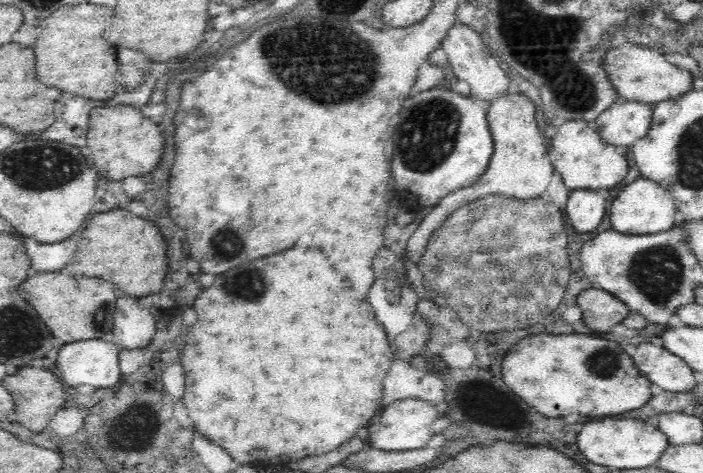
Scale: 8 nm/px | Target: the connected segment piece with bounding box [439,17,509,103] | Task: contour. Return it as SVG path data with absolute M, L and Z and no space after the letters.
M456 17L454 24L441 40L439 47L444 50L447 63L452 68L454 76L470 85L472 96L487 103L493 98L500 96L504 91L508 91L509 80L506 78L504 70L500 70L496 58L492 58L492 54L488 52L484 40L480 40L480 38L482 38L482 35L476 32L471 24L462 23Z

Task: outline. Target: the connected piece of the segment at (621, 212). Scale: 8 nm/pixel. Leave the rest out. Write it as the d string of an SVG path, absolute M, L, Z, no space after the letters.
M638 178L624 186L616 200L612 200L612 206L608 206L606 224L612 224L618 232L630 232L630 234L656 234L673 228L677 206L675 198L668 190L664 190L658 182L650 182L646 178Z

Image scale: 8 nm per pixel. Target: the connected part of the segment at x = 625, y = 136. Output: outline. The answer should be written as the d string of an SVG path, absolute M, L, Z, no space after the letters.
M619 99L595 120L596 130L598 130L598 134L603 141L608 140L610 144L620 150L630 148L638 138L646 134L651 123L652 113L651 105L636 101L621 101Z

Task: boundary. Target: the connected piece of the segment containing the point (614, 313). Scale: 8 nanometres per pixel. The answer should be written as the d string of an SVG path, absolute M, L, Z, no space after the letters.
M594 286L582 290L575 304L582 309L586 327L596 333L610 332L629 313L628 307L621 300Z

